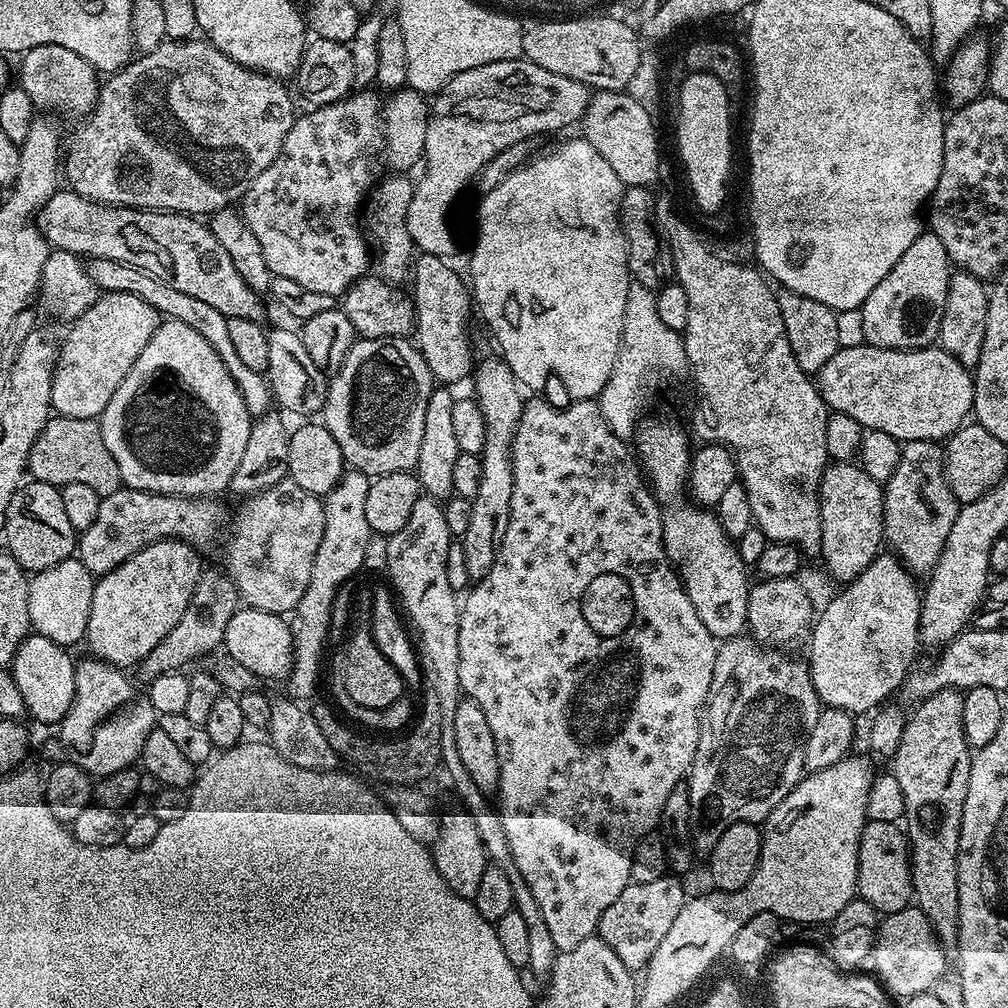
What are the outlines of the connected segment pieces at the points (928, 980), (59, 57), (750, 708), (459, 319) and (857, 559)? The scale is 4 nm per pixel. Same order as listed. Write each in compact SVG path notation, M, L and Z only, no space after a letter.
M909 906L897 912L887 913L879 921L875 930L870 964L876 967L875 975L893 997L907 998L931 992L938 981L945 979L944 956L946 949L936 939L926 914L922 914L918 907Z
M34 46L29 52L23 53L19 60L18 87L30 94L30 102L34 102L37 110L48 114L73 112L79 118L84 118L96 105L101 86L98 73L90 62L86 62L86 58L78 58L74 50L66 50L66 46Z
M741 634L725 640L716 649L716 661L714 662L714 678L710 678L710 690L704 699L704 706L700 709L700 733L698 734L698 750L694 754L692 769L688 771L686 777L686 787L690 798L690 818L692 819L692 845L700 854L711 854L714 846L718 846L718 838L730 826L738 822L759 825L768 819L768 816L790 790L805 775L804 755L806 754L806 738L810 738L810 730L814 730L814 722L818 722L818 714L822 707L818 694L814 690L812 674L807 663L803 659L795 660L784 650L769 648L760 643L759 640L748 634Z
M417 255L410 276L410 295L416 306L415 343L432 372L433 381L453 386L467 376L469 379L474 368L472 352L468 349L468 315L473 315L474 300L465 277L463 280L448 263L439 256Z
M832 462L825 468L822 478L820 479L820 521L822 522L822 542L820 543L819 555L824 556L824 564L828 567L828 572L834 579L839 582L851 582L858 578L858 574L862 574L862 570L866 570L866 566L870 566L870 562L874 562L876 557L881 555L882 545L884 544L884 490L881 484L874 482L874 478L870 478L870 474L866 474L866 470L860 468L856 462Z

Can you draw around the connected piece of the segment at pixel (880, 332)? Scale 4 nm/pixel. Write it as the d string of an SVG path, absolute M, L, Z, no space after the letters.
M925 230L906 249L906 254L894 262L894 270L870 290L870 298L859 308L862 314L862 330L867 343L879 348L914 350L931 348L937 343L942 322L942 310L946 306L948 280L952 277L953 265L934 233Z

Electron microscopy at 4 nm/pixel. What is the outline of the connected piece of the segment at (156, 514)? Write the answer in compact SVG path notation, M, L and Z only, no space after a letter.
M121 487L114 494L103 497L98 506L98 518L87 530L78 536L78 558L92 572L93 577L105 576L112 572L126 558L138 554L147 544L159 540L184 540L197 550L204 550L207 544L212 544L220 536L224 528L224 508L216 498L201 498L199 496L163 496L153 492L143 492L133 488Z

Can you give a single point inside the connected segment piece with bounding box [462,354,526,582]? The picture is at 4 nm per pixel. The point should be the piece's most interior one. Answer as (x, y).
(496, 394)

